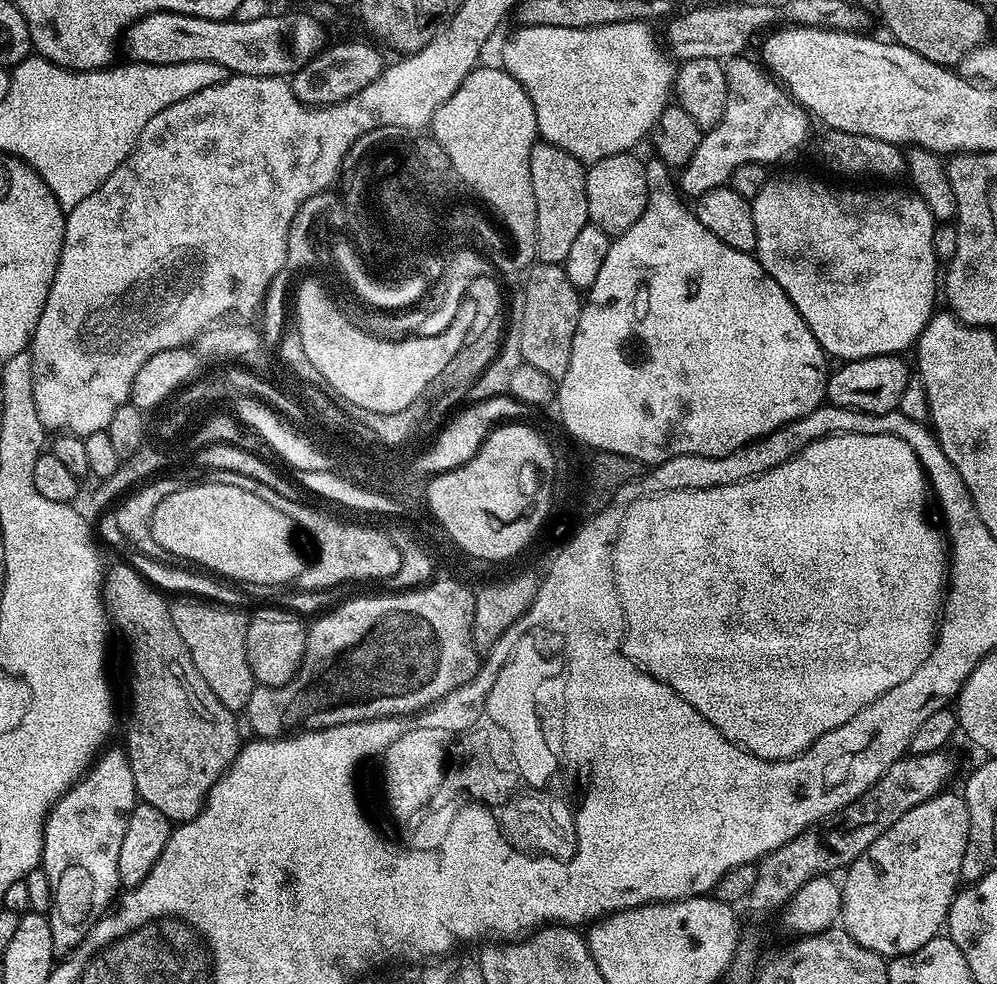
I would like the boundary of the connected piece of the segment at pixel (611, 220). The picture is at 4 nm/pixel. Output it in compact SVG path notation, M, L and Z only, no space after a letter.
M635 153L611 155L610 158L600 159L586 171L586 206L588 218L593 225L597 224L608 238L621 236L642 214L648 205L650 189L646 170L643 164L635 157Z

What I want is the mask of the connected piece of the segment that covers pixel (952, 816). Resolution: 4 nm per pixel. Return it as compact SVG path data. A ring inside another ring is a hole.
M941 791L940 795L922 802L922 806L914 806L914 810L906 810L906 814L902 814L902 818L898 818L898 822L894 822L894 826L890 826L890 830L886 830L886 834L878 834L878 838L874 838L874 842L870 842L870 846L866 846L863 854L853 864L848 865L843 873L843 876L845 876L844 880L842 879L840 889L839 923L844 931L850 934L850 938L854 938L854 942L858 942L866 950L876 952L885 958L905 956L922 946L926 946L926 942L930 942L935 936L941 935L948 919L948 911L952 905L952 900L962 884L960 878L962 854L966 854L966 838L968 837L968 807L963 795L956 793L955 796L954 793L948 791Z

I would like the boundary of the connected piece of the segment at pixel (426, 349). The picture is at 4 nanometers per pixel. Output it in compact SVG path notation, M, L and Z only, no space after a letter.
M304 280L296 292L294 317L299 345L306 350L306 355L310 357L314 368L326 378L326 382L342 398L348 399L355 406L360 406L362 410L376 411L378 414L392 414L396 410L415 405L434 378L451 364L452 359L465 351L466 344L464 343L469 342L471 337L474 302L467 298L462 299L450 326L440 334L434 334L433 337L409 335L407 338L380 340L362 329L356 329L344 316L338 304L328 297L327 290L318 281Z

